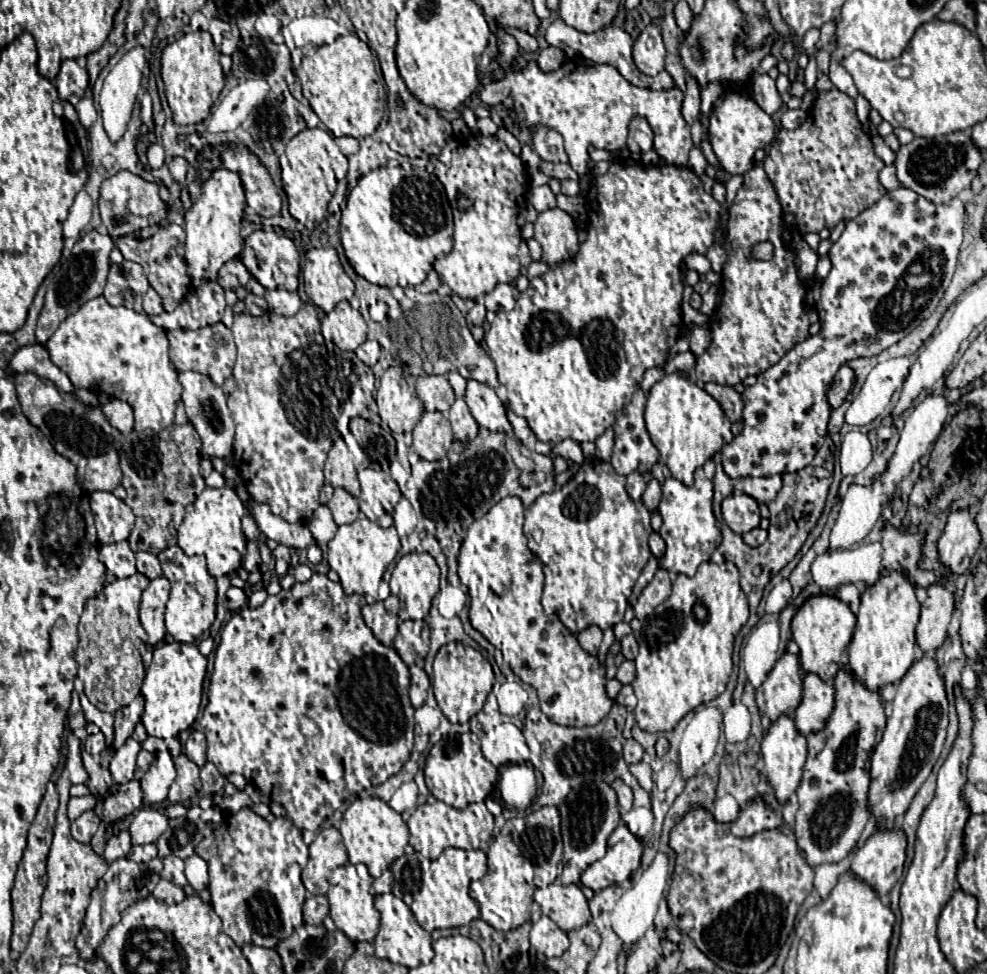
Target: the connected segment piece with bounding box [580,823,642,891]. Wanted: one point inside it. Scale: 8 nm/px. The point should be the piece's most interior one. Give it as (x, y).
(624, 851)

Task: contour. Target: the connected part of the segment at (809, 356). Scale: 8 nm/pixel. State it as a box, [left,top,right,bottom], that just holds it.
[722,187,964,479]

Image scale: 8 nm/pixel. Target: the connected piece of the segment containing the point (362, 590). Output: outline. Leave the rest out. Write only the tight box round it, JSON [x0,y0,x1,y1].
[327,513,400,597]

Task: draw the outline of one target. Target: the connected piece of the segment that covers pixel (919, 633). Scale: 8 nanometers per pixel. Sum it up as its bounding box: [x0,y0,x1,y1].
[916,583,954,653]

